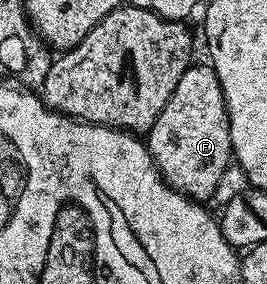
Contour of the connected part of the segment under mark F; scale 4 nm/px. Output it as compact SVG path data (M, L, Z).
M194 63L180 75L176 91L172 91L168 103L164 103L164 111L160 111L156 123L152 123L145 142L158 174L171 189L199 203L213 198L220 175L224 175L232 163L230 120L224 91L213 65Z

